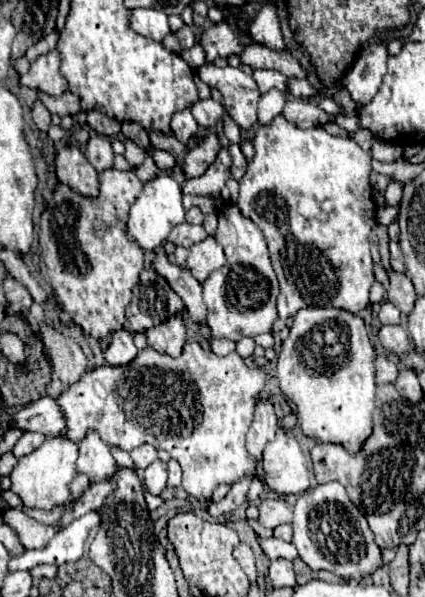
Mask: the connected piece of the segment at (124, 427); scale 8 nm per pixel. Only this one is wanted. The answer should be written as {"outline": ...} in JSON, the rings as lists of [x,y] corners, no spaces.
{"outline":[[[188,342],[178,358],[170,358],[152,352],[152,348],[144,348],[136,360],[132,360],[132,364],[126,364],[124,368],[100,366],[90,370],[60,394],[56,404],[62,408],[66,420],[62,438],[80,442],[88,430],[98,430],[104,442],[126,452],[140,444],[152,444],[156,450],[166,450],[174,460],[180,462],[184,472],[182,488],[190,496],[198,500],[210,500],[218,484],[234,484],[256,468],[244,444],[264,382],[266,374],[260,368],[246,366],[236,352],[230,352],[228,356],[216,356],[212,350],[204,350],[198,342]]]}

